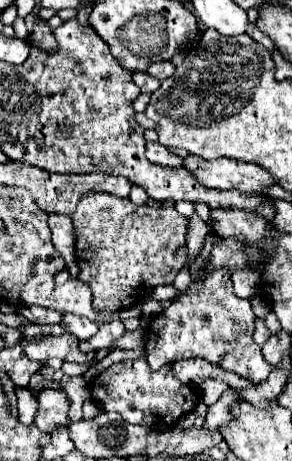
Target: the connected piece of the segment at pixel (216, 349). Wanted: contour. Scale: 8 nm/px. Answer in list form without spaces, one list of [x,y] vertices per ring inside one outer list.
[[[218,270],[206,276],[202,284],[192,282],[184,296],[176,298],[170,308],[152,320],[152,344],[144,346],[152,370],[160,370],[172,360],[202,358],[250,382],[262,382],[270,374],[272,366],[262,358],[260,346],[252,340],[254,314],[251,303],[238,298],[228,280],[228,272]]]

